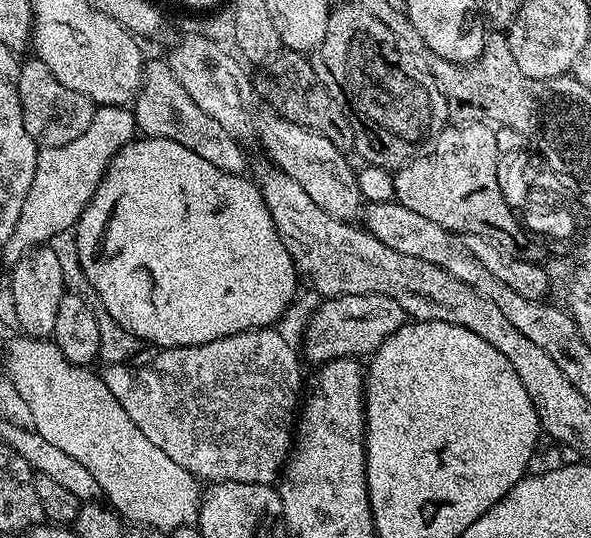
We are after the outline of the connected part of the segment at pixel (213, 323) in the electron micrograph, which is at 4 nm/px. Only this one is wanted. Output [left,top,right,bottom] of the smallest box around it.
[73,135,300,349]

